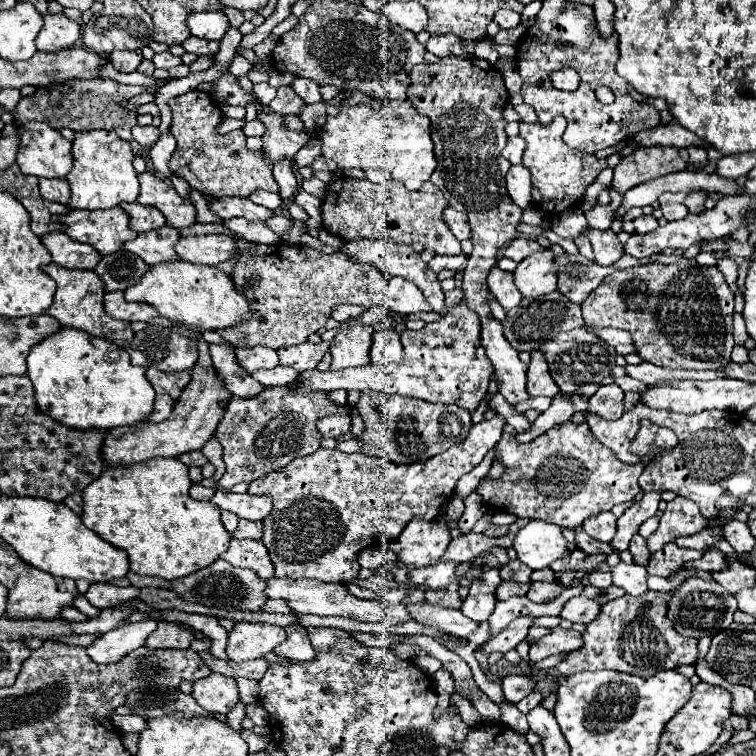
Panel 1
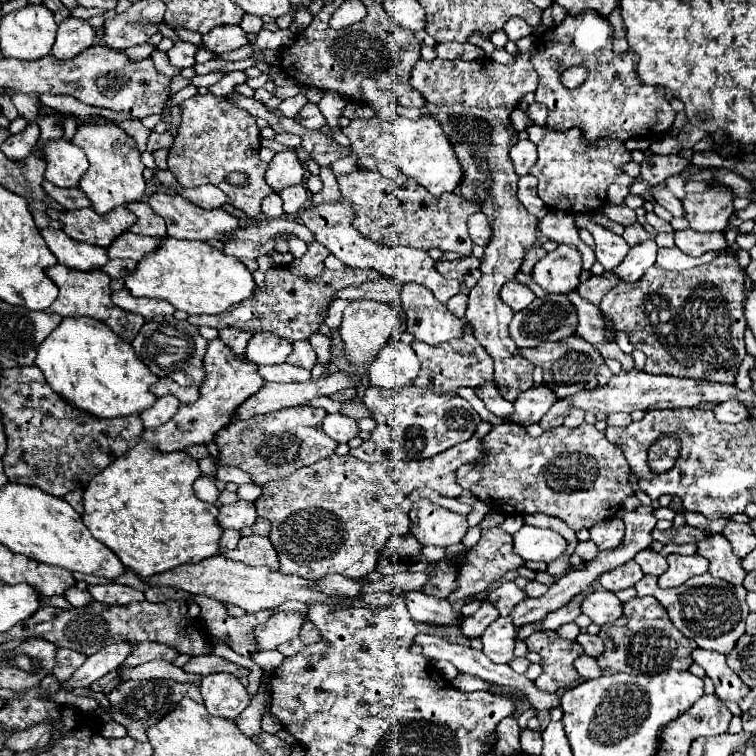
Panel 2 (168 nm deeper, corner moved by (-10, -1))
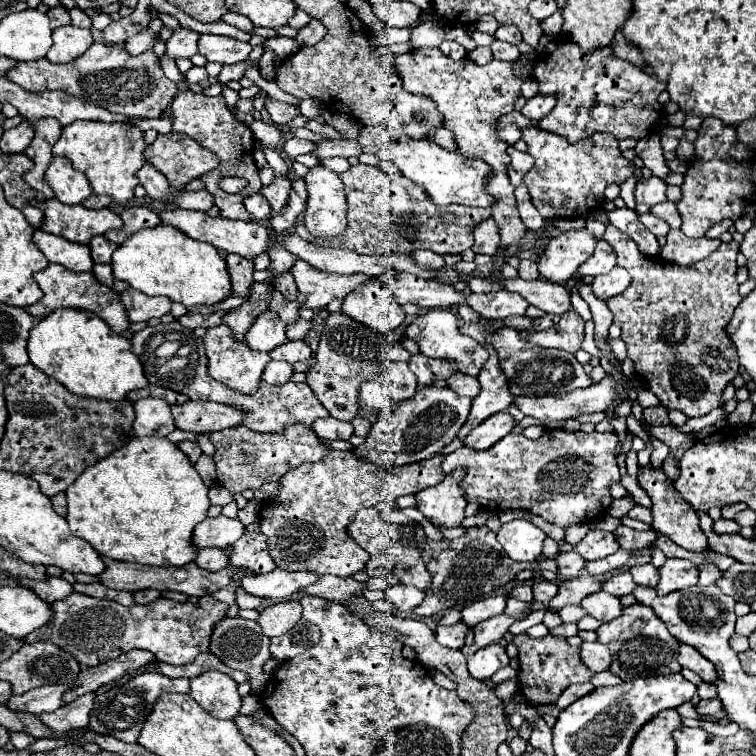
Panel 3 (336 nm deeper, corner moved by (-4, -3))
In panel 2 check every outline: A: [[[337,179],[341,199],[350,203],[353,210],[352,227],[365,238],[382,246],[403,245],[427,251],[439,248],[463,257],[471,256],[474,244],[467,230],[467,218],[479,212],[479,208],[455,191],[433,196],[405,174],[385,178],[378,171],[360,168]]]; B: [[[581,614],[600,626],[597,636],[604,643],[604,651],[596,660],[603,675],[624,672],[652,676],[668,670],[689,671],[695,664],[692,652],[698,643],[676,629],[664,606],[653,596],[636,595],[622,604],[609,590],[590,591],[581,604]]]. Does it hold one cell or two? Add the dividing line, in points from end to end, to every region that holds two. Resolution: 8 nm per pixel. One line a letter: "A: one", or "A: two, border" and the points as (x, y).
A: one
B: two, border (623, 604), (621, 614), (614, 621), (604, 623), (600, 627)

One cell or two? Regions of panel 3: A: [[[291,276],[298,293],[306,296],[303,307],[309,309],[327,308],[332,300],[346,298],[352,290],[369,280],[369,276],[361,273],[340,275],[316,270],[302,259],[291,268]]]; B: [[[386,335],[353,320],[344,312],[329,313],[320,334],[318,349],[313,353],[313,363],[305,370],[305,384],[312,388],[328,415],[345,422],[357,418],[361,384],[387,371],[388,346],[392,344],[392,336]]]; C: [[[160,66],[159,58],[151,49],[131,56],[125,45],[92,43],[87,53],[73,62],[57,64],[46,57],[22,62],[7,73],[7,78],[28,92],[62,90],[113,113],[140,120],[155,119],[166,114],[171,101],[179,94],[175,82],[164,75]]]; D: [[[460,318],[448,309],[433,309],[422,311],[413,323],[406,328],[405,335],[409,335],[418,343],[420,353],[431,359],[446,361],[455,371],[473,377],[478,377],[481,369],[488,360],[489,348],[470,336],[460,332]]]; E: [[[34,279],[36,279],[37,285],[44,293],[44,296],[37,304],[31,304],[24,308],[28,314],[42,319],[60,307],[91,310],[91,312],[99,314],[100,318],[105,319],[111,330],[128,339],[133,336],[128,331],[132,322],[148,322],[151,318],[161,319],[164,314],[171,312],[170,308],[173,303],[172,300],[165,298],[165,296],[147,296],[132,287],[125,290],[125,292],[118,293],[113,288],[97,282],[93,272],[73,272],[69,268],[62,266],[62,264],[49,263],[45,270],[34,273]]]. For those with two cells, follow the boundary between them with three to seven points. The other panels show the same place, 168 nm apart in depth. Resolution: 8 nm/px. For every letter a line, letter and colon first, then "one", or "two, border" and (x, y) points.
A: one
B: one
C: one
D: one
E: two, border (120, 293), (119, 297), (126, 317), (131, 322)

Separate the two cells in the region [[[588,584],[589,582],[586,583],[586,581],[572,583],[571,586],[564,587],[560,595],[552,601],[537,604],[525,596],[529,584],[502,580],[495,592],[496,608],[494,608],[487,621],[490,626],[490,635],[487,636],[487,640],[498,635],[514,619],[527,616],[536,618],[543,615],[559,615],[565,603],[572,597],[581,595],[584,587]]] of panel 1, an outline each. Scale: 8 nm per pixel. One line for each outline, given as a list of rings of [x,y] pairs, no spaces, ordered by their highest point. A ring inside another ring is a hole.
[[[502,580],[500,586],[496,588],[495,597],[497,601],[506,601],[515,596],[525,596],[528,588],[529,584]]]
[[[586,581],[572,583],[571,586],[564,587],[558,597],[544,604],[534,603],[526,598],[526,596],[515,596],[506,599],[506,601],[497,601],[496,608],[494,608],[492,615],[490,615],[487,621],[490,626],[490,635],[487,636],[487,640],[498,635],[498,633],[508,627],[508,624],[514,621],[514,619],[527,616],[536,618],[543,615],[559,615],[565,603],[567,603],[569,599],[572,599],[572,597],[581,595],[584,591],[584,587],[588,584],[589,582],[586,583]]]

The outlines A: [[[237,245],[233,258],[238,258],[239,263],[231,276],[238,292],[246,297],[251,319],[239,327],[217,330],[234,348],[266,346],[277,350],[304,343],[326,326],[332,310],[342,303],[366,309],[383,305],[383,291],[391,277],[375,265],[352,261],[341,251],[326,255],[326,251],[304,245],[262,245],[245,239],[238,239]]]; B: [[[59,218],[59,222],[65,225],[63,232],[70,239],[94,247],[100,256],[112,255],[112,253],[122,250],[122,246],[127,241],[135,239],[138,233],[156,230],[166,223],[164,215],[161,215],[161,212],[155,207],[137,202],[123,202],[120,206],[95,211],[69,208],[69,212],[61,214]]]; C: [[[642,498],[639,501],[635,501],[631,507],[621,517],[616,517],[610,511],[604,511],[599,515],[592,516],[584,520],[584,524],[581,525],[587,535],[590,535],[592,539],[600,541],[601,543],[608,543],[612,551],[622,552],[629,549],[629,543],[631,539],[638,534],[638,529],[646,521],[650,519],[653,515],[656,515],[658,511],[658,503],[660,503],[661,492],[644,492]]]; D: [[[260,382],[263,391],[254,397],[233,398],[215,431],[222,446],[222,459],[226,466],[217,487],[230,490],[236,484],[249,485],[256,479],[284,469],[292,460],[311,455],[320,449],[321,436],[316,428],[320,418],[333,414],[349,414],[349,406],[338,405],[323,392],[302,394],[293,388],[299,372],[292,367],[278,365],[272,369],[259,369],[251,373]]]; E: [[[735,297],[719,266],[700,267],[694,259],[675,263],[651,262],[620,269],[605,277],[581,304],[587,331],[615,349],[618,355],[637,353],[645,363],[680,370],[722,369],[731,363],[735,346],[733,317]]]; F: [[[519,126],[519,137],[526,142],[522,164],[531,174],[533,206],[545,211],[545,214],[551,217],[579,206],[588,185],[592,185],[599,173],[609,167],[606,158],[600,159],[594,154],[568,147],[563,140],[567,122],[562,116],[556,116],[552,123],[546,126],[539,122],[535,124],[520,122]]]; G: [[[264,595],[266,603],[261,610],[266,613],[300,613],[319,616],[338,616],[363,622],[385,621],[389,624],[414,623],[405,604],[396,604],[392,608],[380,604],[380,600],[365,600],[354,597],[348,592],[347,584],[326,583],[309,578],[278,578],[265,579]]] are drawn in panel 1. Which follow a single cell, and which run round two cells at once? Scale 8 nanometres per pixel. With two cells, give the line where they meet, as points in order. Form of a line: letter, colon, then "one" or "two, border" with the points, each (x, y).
A: one
B: two, border (118, 206), (128, 215), (128, 225), (136, 234)
C: two, border (617, 518), (616, 530), (609, 544)
D: two, border (291, 385), (268, 385), (263, 388)
E: two, border (585, 325), (622, 328), (630, 335), (635, 346), (635, 352)
F: one
G: two, border (267, 600), (270, 598), (282, 599), (292, 612)

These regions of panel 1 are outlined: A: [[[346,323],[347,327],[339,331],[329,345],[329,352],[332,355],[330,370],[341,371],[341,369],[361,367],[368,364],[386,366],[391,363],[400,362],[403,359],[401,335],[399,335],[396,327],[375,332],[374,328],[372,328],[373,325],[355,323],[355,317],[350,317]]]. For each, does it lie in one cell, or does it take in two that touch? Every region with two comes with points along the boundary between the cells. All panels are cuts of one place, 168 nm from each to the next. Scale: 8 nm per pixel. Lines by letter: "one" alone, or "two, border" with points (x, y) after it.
A: two, border (375, 332), (371, 338), (368, 353), (371, 363)

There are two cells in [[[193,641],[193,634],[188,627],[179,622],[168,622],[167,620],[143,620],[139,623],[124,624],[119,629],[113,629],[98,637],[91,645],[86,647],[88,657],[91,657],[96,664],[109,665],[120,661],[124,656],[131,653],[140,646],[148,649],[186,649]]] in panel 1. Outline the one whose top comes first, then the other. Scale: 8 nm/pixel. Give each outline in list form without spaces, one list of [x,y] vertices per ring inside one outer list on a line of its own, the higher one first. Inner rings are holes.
[[[143,620],[139,623],[124,624],[98,637],[86,647],[88,657],[96,664],[109,665],[120,661],[146,642],[148,635],[156,629],[157,620]]]
[[[157,620],[154,631],[146,638],[143,646],[148,649],[186,649],[193,641],[193,634],[188,627],[179,622]]]

